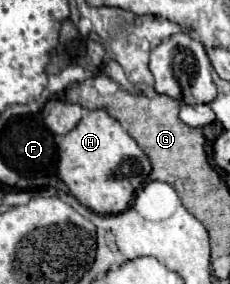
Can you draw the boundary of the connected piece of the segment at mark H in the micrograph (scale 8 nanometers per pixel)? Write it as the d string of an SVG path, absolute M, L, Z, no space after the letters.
M104 109L88 111L60 143L60 179L82 205L100 215L126 211L130 207L134 191L146 181L150 171L152 167L148 155Z

